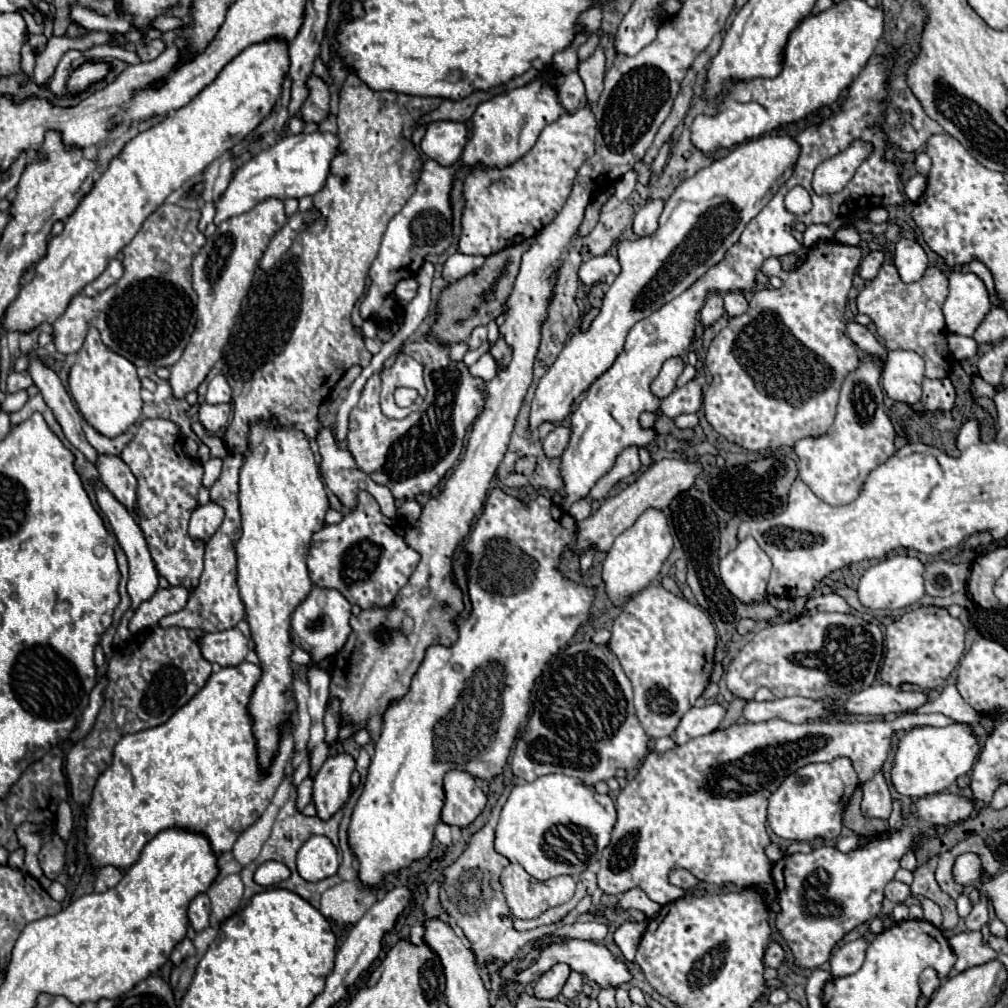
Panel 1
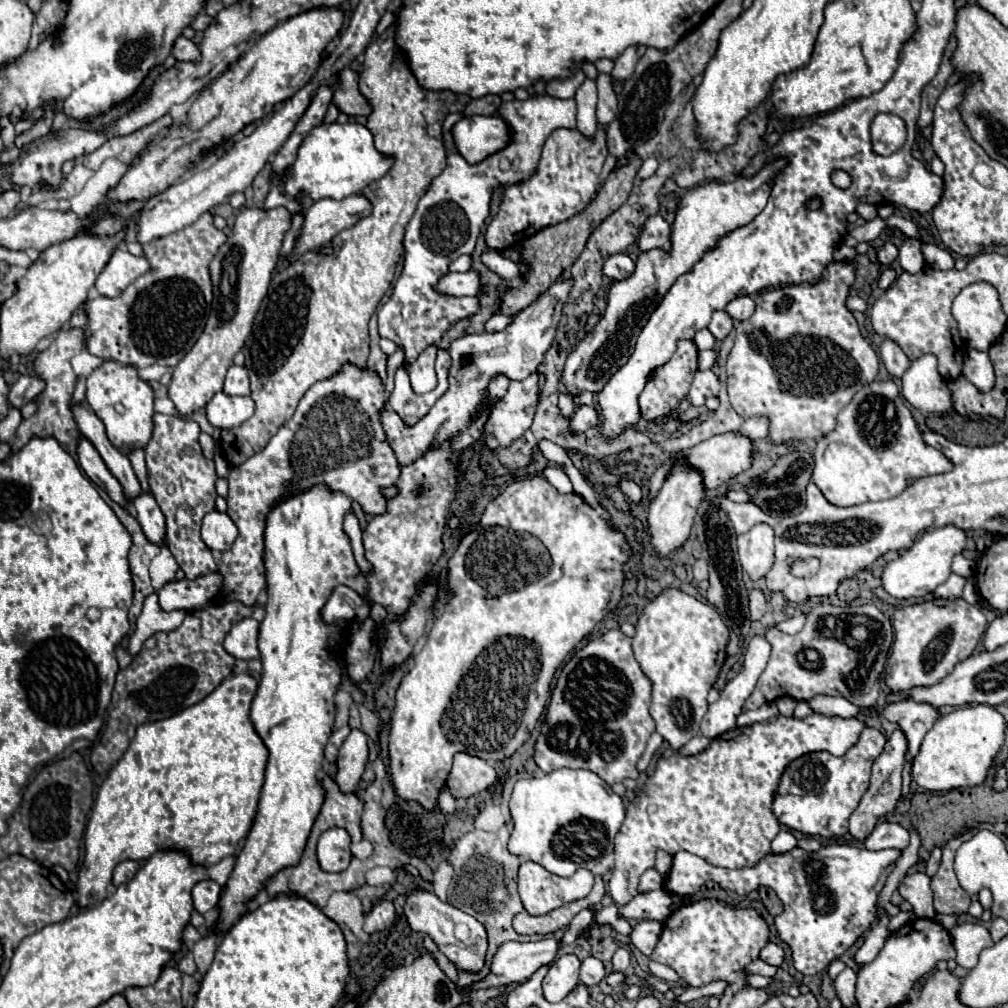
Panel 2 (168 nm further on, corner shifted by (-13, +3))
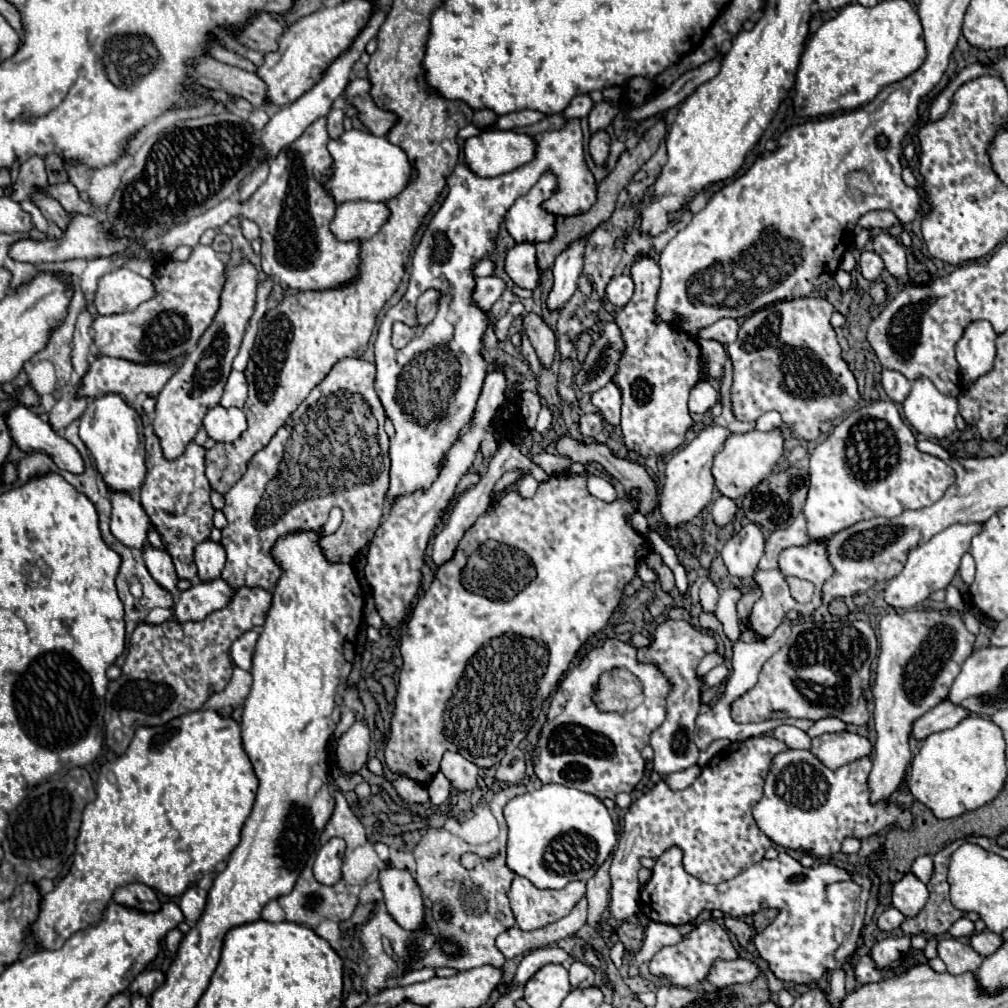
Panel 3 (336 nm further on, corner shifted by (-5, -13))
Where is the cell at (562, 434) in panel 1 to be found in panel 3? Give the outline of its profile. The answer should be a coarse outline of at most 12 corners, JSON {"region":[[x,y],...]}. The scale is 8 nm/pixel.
{"region":[[583,414],[579,432],[595,438],[601,432],[603,418],[599,414]]}

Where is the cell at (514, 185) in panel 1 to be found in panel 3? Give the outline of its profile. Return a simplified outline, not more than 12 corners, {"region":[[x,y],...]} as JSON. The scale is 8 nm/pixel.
{"region":[[545,172],[509,208],[505,226],[517,244],[551,242],[557,216],[543,202],[557,190]]}

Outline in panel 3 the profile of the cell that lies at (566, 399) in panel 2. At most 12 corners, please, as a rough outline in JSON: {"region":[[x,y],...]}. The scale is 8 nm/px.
{"region":[[543,405],[536,427],[540,434],[549,430],[553,421],[552,409]]}

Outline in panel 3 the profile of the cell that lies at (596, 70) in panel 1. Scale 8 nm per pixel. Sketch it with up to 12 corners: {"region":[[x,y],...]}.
{"region":[[593,132],[589,152],[597,164],[609,154],[609,134]]}

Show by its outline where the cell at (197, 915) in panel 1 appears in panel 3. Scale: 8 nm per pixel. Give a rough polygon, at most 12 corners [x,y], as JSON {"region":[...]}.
{"region":[[191,886],[181,894],[179,908],[187,922],[197,922],[207,892]]}

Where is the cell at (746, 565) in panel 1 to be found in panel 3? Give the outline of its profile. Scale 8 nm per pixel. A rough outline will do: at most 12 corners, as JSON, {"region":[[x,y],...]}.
{"region":[[755,524],[735,532],[723,548],[729,574],[753,578],[765,538]]}

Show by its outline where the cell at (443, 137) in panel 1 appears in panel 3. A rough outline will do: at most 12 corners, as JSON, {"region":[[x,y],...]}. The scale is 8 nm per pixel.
{"region":[[483,130],[467,138],[475,176],[499,176],[527,164],[527,134]]}

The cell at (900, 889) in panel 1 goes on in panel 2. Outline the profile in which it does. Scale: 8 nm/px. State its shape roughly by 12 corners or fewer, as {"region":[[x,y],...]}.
{"region":[[907,874],[899,894],[917,918],[935,918],[931,878]]}

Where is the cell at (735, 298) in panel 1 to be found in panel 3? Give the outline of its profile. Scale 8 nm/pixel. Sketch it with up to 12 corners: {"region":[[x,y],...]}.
{"region":[[721,318],[699,332],[701,338],[729,344],[737,338],[737,320]]}

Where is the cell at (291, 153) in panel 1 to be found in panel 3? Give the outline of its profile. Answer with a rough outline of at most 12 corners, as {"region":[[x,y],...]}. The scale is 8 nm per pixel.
{"region":[[363,130],[329,140],[323,190],[383,202],[411,178],[399,146]]}

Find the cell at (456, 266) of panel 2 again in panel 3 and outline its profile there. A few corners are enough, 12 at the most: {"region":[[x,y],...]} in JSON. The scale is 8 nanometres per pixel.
{"region":[[488,258],[480,260],[473,268],[477,277],[491,276],[495,266]]}

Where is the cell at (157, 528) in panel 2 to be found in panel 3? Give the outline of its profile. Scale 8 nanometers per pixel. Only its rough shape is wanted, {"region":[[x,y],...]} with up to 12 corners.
{"region":[[151,544],[141,548],[149,574],[177,594],[171,556]]}

